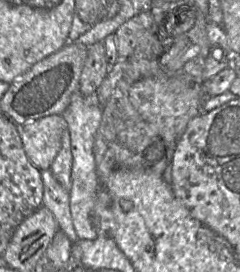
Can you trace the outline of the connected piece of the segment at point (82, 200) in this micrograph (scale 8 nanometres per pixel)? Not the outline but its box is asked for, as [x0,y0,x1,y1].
[62,91,102,240]

